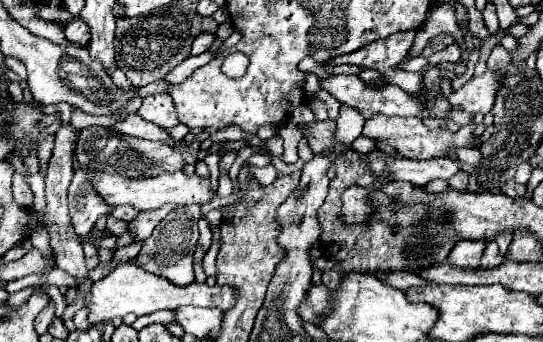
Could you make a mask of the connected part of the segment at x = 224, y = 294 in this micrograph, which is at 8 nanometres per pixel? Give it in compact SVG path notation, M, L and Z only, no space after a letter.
M119 265L115 271L111 271L107 277L97 281L91 291L89 299L89 315L91 323L107 323L115 317L125 317L127 313L135 313L137 317L149 315L161 309L177 309L183 305L195 305L195 307L217 307L221 311L227 311L235 307L237 291L229 285L207 285L207 283L189 283L189 285L175 285L169 279L157 277L153 273L147 273L135 265Z

